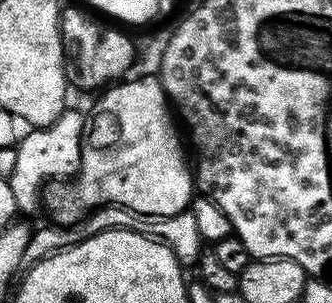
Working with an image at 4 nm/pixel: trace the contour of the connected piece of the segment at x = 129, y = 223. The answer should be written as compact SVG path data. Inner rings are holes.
M103 205L89 213L83 214L76 222L65 225L49 225L31 230L28 246L20 256L19 272L25 273L34 268L41 259L47 259L49 255L55 255L65 247L76 245L88 237L96 237L105 231L140 231L151 239L161 239L172 249L176 261L183 269L190 269L197 264L204 250L204 241L200 237L200 229L196 229L196 217L192 217L189 209L176 213L175 215L163 215L161 217L151 217L148 215L138 215L126 207L116 207L113 205Z

